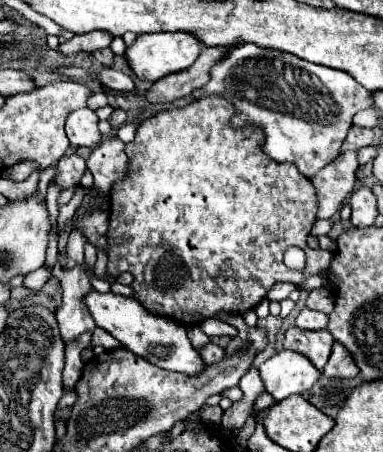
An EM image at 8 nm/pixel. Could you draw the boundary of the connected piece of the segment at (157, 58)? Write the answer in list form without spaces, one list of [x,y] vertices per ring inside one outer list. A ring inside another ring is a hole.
[[[158,32],[158,34],[140,34],[132,46],[126,48],[124,58],[132,72],[146,80],[156,82],[158,78],[164,78],[168,74],[186,70],[194,64],[194,58],[198,58],[198,52],[202,50],[202,42],[196,36],[190,36],[186,32]]]

